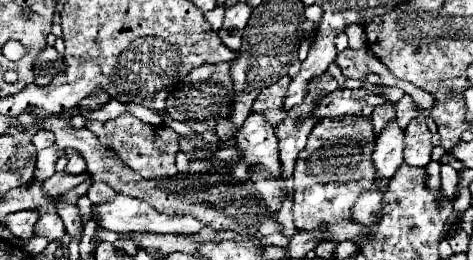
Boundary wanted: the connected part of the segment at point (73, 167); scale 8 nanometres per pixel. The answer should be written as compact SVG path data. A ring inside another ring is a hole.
M72 155L68 159L68 165L64 169L66 173L72 173L72 175L78 175L78 173L84 173L86 171L86 161L80 157L80 155Z

